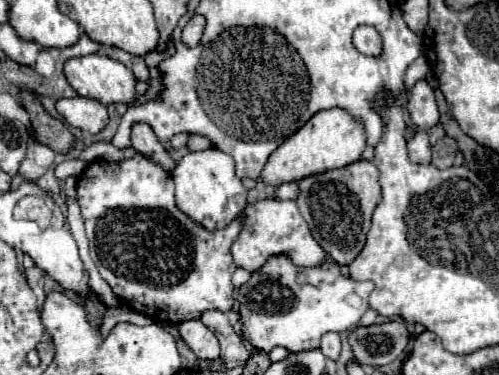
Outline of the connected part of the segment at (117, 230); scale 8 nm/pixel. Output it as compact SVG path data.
M135 152L133 158L127 158L127 160L121 160L121 162L109 162L109 160L93 160L91 166L87 166L77 182L77 202L81 206L81 218L83 218L83 224L85 224L85 230L87 230L87 238L89 238L89 248L91 248L91 258L95 262L95 266L99 268L99 274L101 278L111 286L111 290L129 302L129 306L135 310L135 312L141 312L157 322L185 322L185 320L191 320L191 318L199 318L201 312L205 310L221 310L221 312L229 312L233 308L233 282L231 282L231 274L235 272L235 264L233 264L233 258L231 258L231 242L235 240L235 236L239 234L241 230L241 218L235 218L227 228L223 230L215 230L215 232L209 232L205 230L201 224L197 224L195 220L191 220L187 214L183 214L177 206L175 206L175 188L173 188L173 178L169 172L163 170L161 164L153 162L151 158Z

